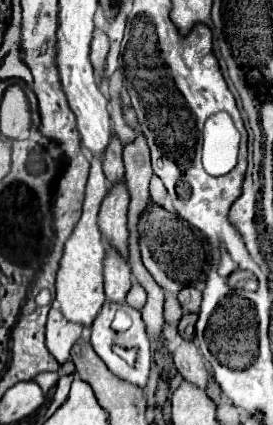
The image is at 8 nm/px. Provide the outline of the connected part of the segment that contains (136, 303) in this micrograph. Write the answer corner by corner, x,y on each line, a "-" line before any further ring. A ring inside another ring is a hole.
134,284
126,296
126,304
130,304
132,308
140,310
146,304
146,290
140,284

